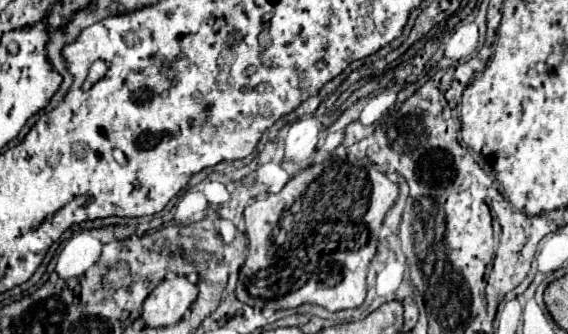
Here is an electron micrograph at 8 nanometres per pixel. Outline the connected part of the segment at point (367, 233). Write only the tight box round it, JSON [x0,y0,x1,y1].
[238,160,398,312]

